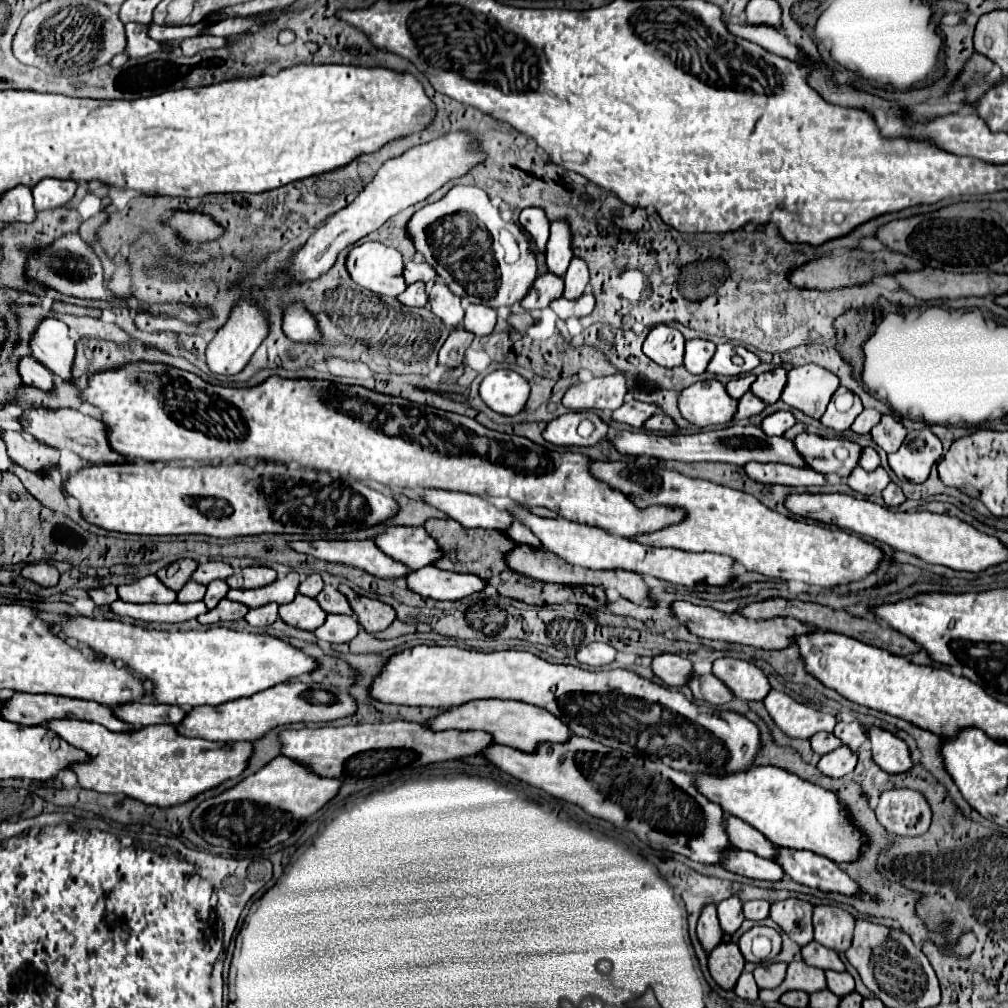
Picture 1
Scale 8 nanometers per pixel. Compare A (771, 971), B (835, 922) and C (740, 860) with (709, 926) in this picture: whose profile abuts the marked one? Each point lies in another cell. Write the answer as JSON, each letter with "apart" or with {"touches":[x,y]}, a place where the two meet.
{"A":"apart","B":"apart","C":"apart"}

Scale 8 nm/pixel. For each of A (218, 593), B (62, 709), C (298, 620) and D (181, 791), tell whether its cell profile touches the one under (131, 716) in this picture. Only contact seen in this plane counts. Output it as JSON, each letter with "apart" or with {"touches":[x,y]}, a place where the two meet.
{"A":"apart","B":{"touches":[123,721]},"C":"apart","D":{"touches":[157,724]}}

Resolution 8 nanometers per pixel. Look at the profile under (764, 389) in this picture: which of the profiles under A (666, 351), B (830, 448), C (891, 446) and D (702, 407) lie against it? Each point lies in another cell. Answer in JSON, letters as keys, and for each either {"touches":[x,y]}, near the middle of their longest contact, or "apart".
{"A":"apart","B":"apart","C":"apart","D":"apart"}

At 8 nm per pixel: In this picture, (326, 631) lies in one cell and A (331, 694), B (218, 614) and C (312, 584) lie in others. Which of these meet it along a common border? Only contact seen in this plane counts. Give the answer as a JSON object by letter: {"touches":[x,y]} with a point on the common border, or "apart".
{"A":"apart","B":"apart","C":"apart"}

